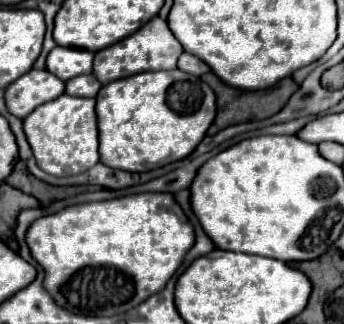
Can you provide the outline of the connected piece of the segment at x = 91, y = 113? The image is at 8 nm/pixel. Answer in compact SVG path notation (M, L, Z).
M61 94L59 98L41 104L33 114L23 120L25 136L31 144L37 166L53 176L73 176L87 172L99 162L97 116L95 98Z

